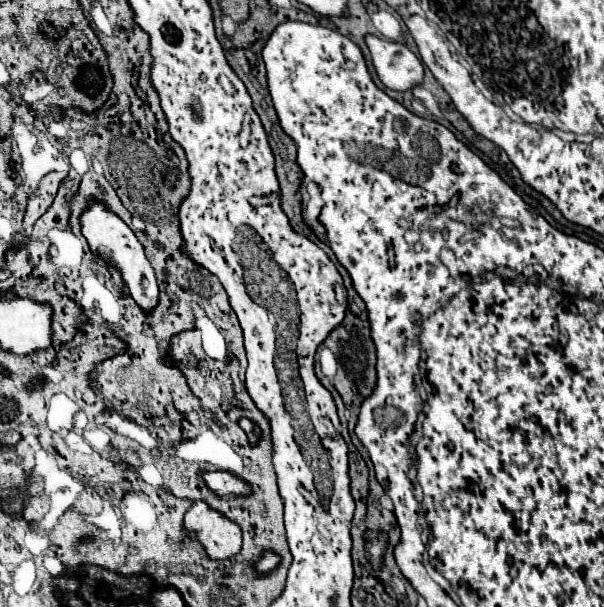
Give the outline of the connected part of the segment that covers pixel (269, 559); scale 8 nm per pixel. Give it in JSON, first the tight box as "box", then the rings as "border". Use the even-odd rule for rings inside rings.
{"box":[256,550,280,574],"border":[[[268,550],[268,552],[264,552],[262,558],[256,562],[256,570],[260,570],[262,574],[266,574],[266,572],[274,570],[274,568],[278,566],[278,562],[280,562],[280,556],[276,556],[272,550]]]}

